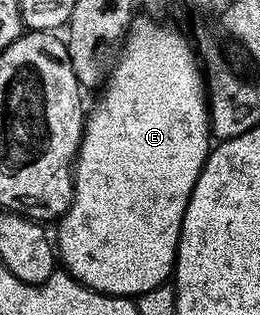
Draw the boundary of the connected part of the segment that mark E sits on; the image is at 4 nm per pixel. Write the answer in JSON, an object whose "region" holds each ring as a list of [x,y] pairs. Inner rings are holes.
{"region":[[[141,18],[135,19],[130,25],[125,40],[120,45],[120,55],[111,67],[106,83],[97,93],[98,101],[94,109],[89,109],[84,120],[82,141],[78,147],[78,159],[74,161],[74,198],[70,201],[70,208],[66,215],[57,221],[58,240],[56,236],[56,252],[60,257],[60,264],[65,271],[76,277],[84,286],[93,292],[103,292],[109,296],[125,294],[130,298],[137,298],[148,290],[160,286],[173,273],[174,258],[178,255],[178,235],[182,229],[184,210],[190,201],[192,190],[198,181],[198,175],[206,164],[212,147],[210,131],[210,105],[206,94],[206,82],[199,65],[196,63],[196,52],[191,41],[186,40],[178,32],[169,32],[166,28],[157,28]]]}

